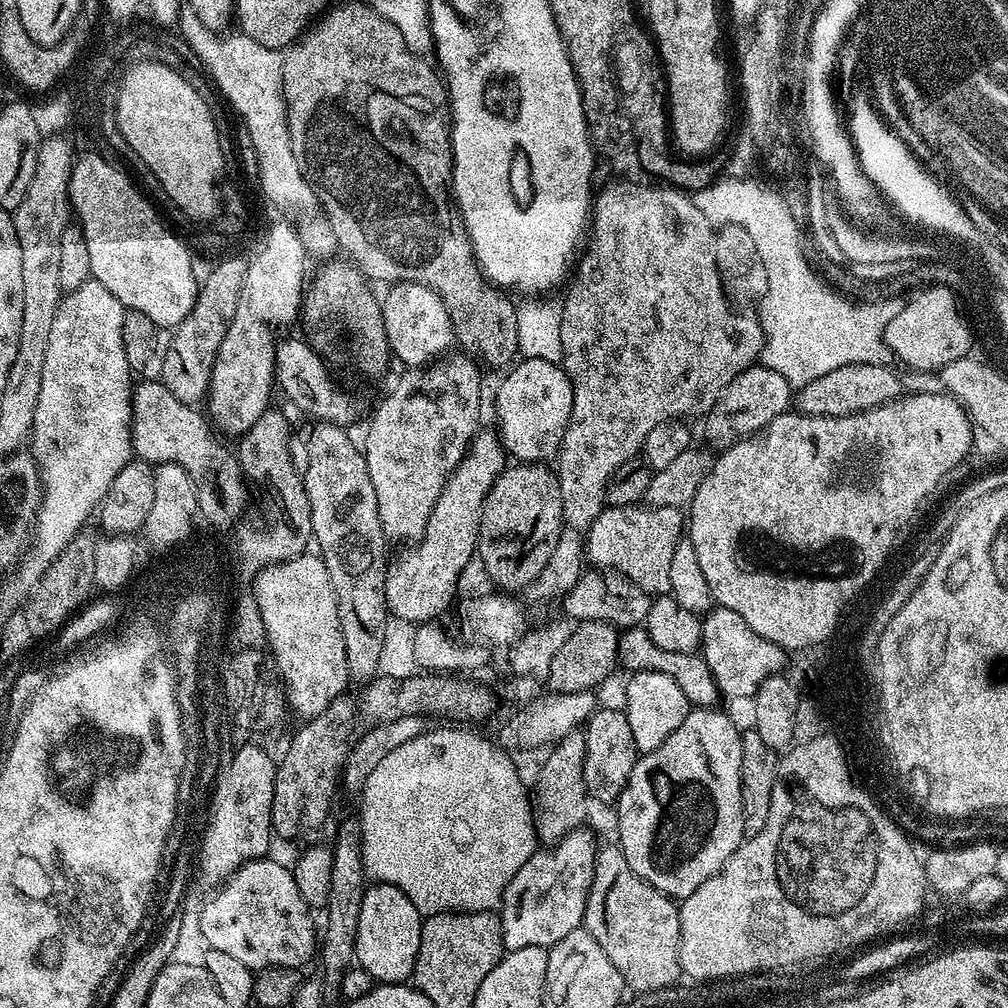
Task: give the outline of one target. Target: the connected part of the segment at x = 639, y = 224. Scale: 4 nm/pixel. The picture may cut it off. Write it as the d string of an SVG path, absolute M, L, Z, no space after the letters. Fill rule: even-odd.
M616 180L613 184L606 185L601 192L599 189L594 200L594 211L590 216L590 240L591 236L592 245L580 264L576 281L569 286L568 293L565 294L564 300L562 299L561 310L562 367L573 386L573 408L554 471L560 482L564 523L567 527L577 530L588 529L596 521L598 514L604 511L609 478L614 474L614 470L618 470L618 466L622 466L622 462L633 459L643 449L646 434L650 434L654 426L667 420L689 418L688 416L703 417L716 405L726 386L730 386L730 382L734 382L738 374L742 374L760 360L760 351L764 348L764 327L759 322L759 315L754 314L753 302L758 290L759 263L755 261L755 253L752 252L748 237L742 240L742 252L736 252L736 256L734 252L728 252L728 256L724 256L728 260L724 260L726 268L722 274L718 274L718 280L714 279L712 270L698 268L692 270L692 274L698 272L698 278L692 276L687 283L684 281L684 268L674 268L674 218L670 218L670 202L664 202L660 189L652 190L652 182L639 184L636 180Z

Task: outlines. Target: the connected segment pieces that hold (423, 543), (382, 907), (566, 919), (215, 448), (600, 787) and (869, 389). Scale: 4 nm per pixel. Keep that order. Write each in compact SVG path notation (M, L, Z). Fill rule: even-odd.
M424 535L410 550L398 555L385 569L384 602L385 608L396 619L413 624L429 623L455 601L455 594L462 572L469 560L456 557L449 550L437 547L431 535Z
M373 883L365 887L362 910L358 914L358 934L354 960L380 984L404 984L411 977L420 945L420 912L393 884Z
M586 828L568 832L553 846L541 847L506 886L498 915L505 949L538 946L549 949L566 934L581 927L589 888L593 884L593 868L598 844Z
M159 379L144 380L141 384L139 381L132 390L133 453L153 466L177 464L189 475L194 490L200 488L200 492L240 492L240 489L246 486L246 477L240 470L240 461L236 459L231 447L223 448L212 437L213 429L205 413L195 412L192 408L195 407L191 403L174 398L174 394L170 394L170 390L166 390L166 386L160 383Z
M604 708L592 713L583 725L586 742L586 758L584 759L584 785L593 801L611 805L620 799L622 790L634 770L638 753L634 734L630 734L628 713L616 708Z
M851 364L840 366L838 370L830 370L830 374L822 374L822 378L814 378L814 382L799 385L794 400L799 411L806 416L853 416L874 408L884 407L891 400L897 399L902 390L888 390L888 386L902 386L899 375L892 373L893 369L887 364ZM870 398L878 398L872 400Z

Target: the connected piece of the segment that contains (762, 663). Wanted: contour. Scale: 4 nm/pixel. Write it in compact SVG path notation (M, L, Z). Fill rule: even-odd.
M713 607L712 611L703 617L700 625L700 642L702 657L709 667L719 691L726 697L745 696L751 698L756 694L758 687L766 677L773 675L772 652L774 646L766 638L762 638L734 610Z

